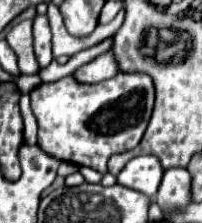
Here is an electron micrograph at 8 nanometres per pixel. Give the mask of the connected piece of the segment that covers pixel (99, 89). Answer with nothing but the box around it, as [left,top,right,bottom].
[31,73,155,173]

